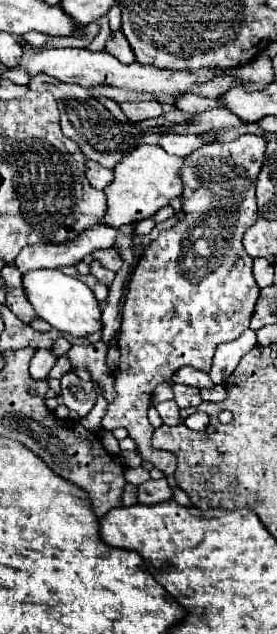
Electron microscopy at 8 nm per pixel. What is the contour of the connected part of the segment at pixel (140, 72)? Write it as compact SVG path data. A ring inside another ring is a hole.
M44 49L38 53L30 53L30 55L24 53L18 67L26 67L30 75L48 73L48 75L60 79L62 83L76 83L82 87L110 85L110 87L118 87L118 89L138 93L138 95L148 93L154 99L158 99L160 103L168 103L168 105L176 105L176 101L182 95L186 95L188 89L192 89L192 85L200 85L204 81L210 81L212 77L220 77L220 73L228 73L228 69L200 69L200 73L188 73L188 71L158 69L158 67L140 65L140 63L124 65L106 51L92 53L88 49Z

